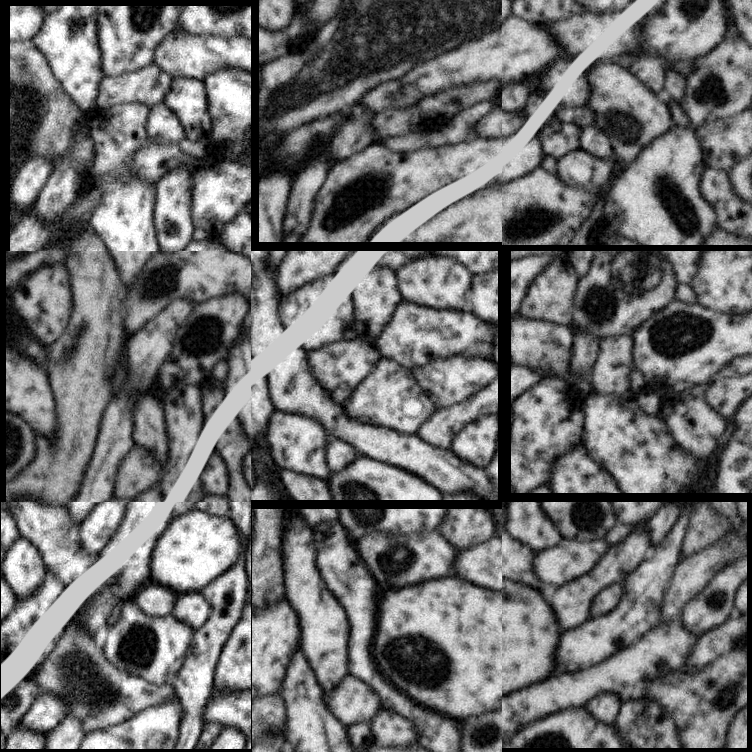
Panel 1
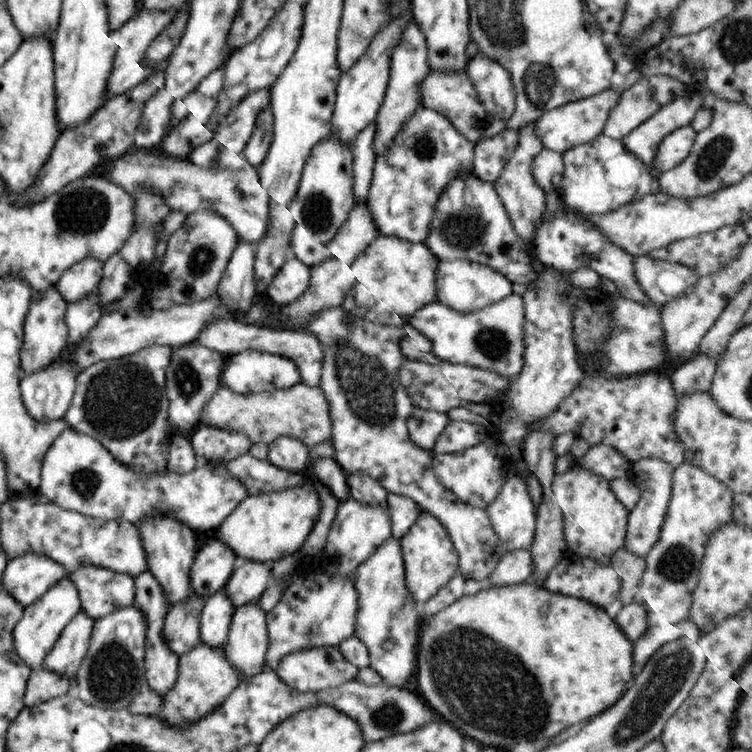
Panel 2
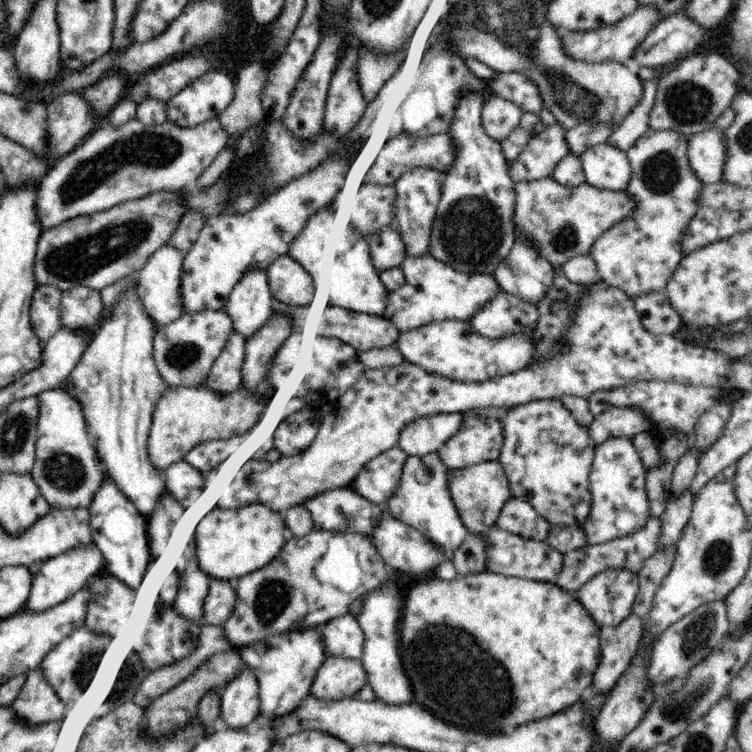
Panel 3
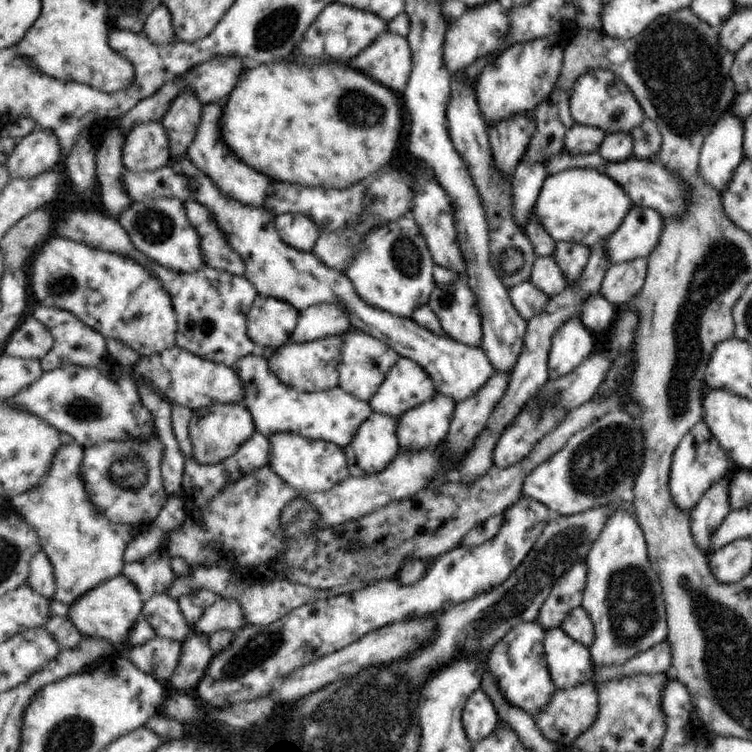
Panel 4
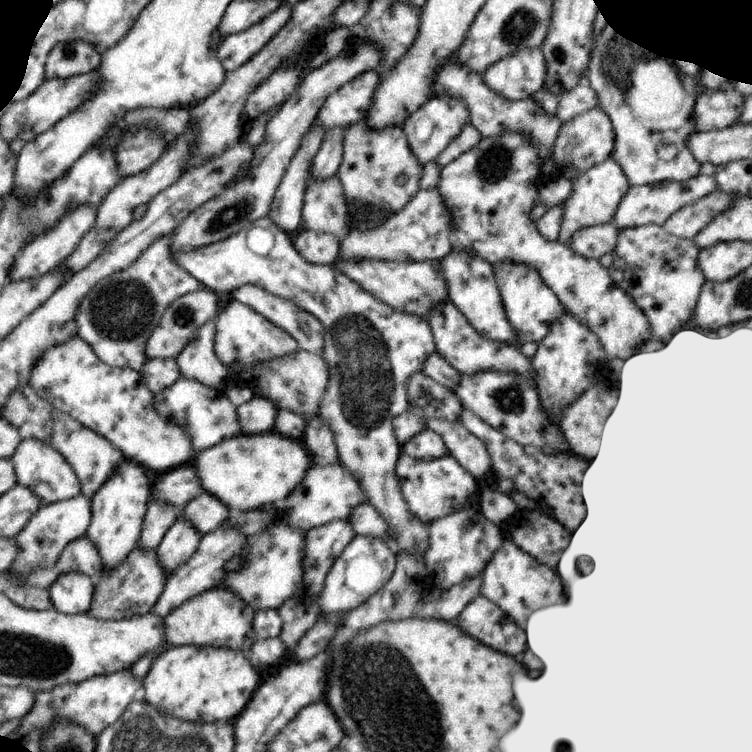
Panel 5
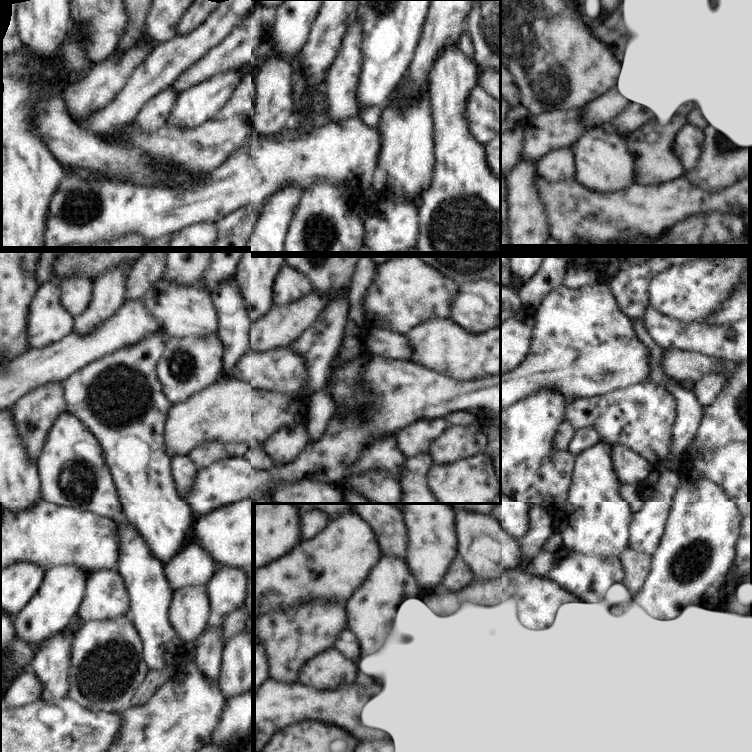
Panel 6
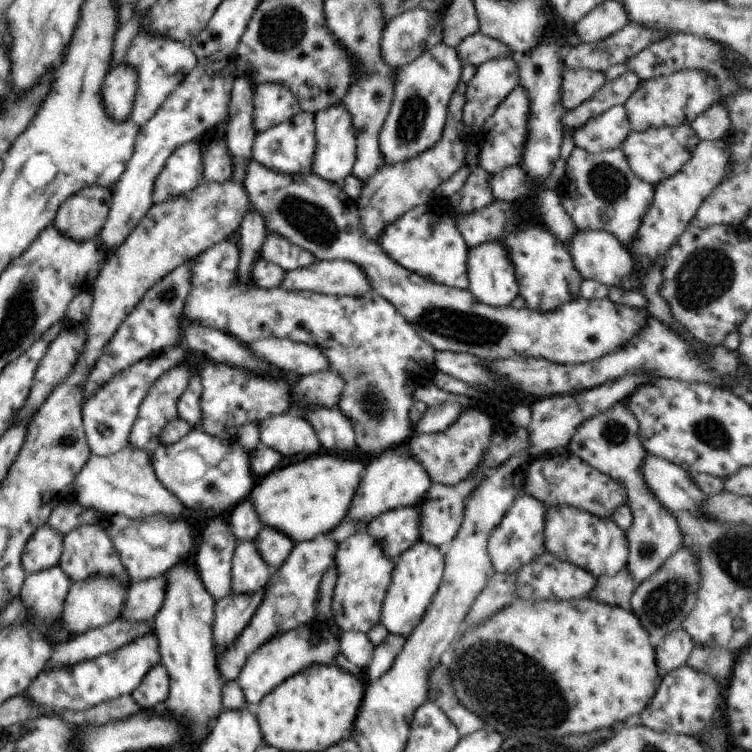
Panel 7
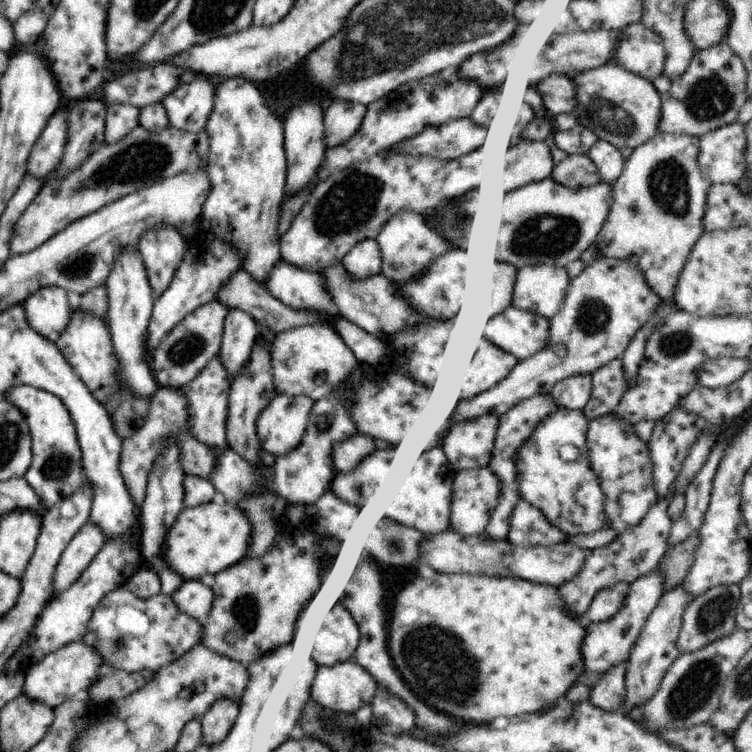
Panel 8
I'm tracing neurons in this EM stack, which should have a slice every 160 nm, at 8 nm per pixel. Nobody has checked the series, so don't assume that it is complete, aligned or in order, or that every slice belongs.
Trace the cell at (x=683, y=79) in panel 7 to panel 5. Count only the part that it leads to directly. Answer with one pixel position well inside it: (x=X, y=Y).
(x=749, y=220)

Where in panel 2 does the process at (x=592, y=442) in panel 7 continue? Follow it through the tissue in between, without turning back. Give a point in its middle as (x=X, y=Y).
(x=655, y=477)

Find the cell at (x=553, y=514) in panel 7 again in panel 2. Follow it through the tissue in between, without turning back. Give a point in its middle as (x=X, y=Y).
(x=587, y=514)

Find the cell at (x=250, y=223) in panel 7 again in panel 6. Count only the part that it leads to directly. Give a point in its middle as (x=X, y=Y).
(x=273, y=81)

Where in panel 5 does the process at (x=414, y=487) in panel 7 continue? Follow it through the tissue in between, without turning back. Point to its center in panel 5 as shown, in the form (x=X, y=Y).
(x=329, y=494)

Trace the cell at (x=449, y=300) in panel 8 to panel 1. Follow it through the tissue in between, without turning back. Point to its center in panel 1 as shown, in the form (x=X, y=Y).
(x=491, y=296)

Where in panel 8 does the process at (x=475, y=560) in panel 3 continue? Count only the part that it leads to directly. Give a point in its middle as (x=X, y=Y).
(x=516, y=426)

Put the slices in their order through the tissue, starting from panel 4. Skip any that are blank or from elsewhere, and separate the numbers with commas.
4, 1, 8, 3, 6, 2, 5, 7

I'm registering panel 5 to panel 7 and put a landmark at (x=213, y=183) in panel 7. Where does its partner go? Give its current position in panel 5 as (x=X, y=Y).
(x=284, y=141)

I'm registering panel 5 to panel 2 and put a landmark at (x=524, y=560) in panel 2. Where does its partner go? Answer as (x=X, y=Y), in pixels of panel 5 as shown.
(x=454, y=591)

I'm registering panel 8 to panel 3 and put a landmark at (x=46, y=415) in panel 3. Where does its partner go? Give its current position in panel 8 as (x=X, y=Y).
(x=45, y=416)

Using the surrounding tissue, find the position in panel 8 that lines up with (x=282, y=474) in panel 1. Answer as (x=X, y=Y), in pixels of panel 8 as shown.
(x=271, y=466)

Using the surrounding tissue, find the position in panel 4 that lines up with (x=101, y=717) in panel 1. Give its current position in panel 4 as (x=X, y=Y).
(x=665, y=45)

